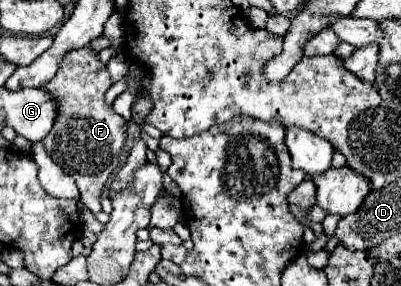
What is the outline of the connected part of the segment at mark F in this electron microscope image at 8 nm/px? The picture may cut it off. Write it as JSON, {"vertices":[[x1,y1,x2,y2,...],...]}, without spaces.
{"vertices":[[87,46,67,52,55,78,43,86,59,100,59,118,51,132,43,138,43,144,51,160,59,164,65,174,75,178,81,190,81,202,93,214,101,212,99,194,111,172,119,166,119,154,125,142,127,122,105,104,105,92,109,86,111,80,107,68]]}

